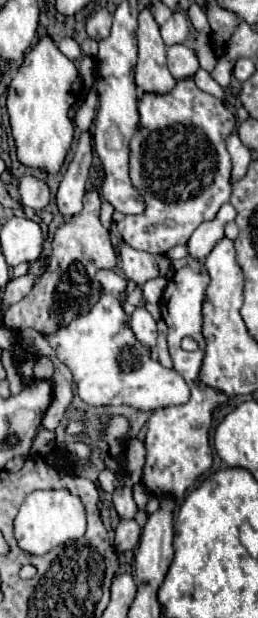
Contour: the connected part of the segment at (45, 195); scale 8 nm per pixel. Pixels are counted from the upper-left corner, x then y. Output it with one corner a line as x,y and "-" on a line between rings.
25,175
19,181
19,195
21,195
21,203
25,207
37,209
41,211
49,201
51,201
51,191
49,185
37,177

